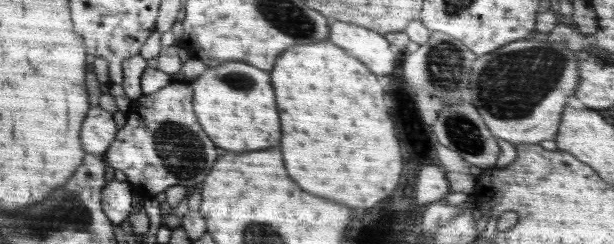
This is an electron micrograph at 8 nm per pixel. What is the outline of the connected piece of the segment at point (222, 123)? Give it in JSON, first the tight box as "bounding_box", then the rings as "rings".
{"bounding_box":[188,61,280,151],"rings":[[[229,61],[207,68],[188,82],[194,91],[196,117],[216,145],[228,151],[256,151],[280,145],[280,121],[274,103],[274,89],[266,71],[256,66]]]}

